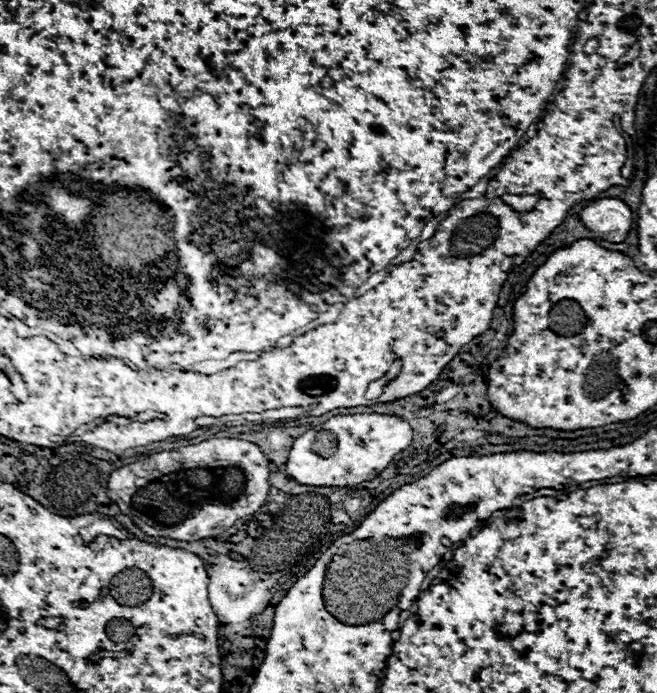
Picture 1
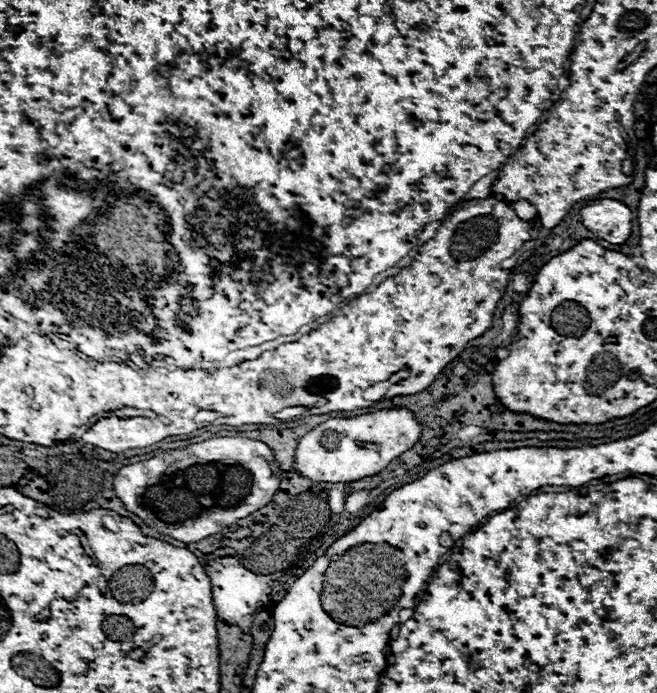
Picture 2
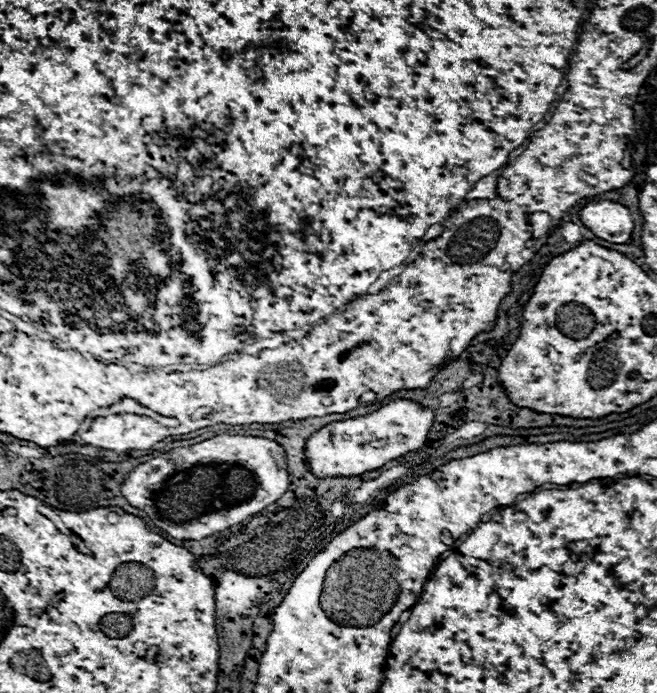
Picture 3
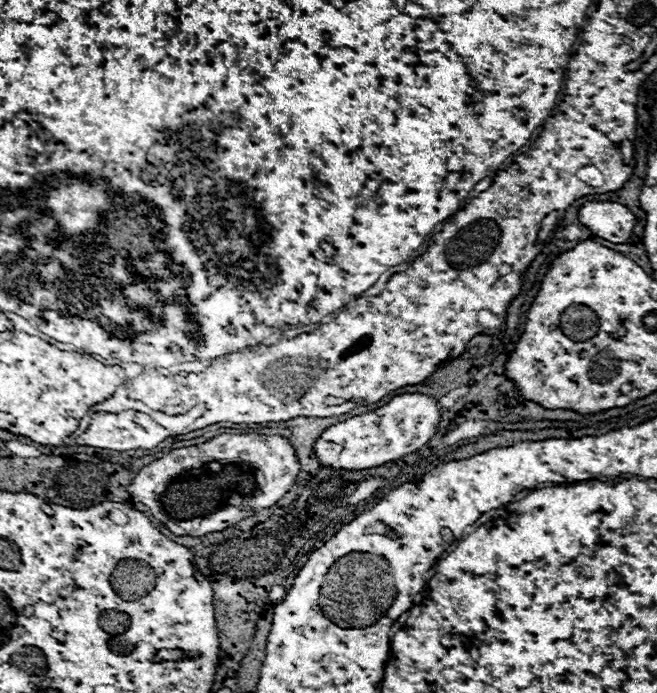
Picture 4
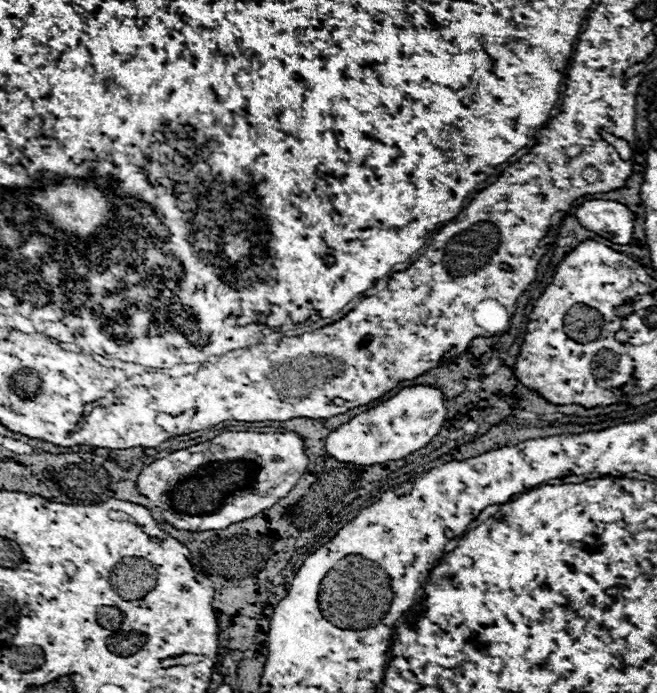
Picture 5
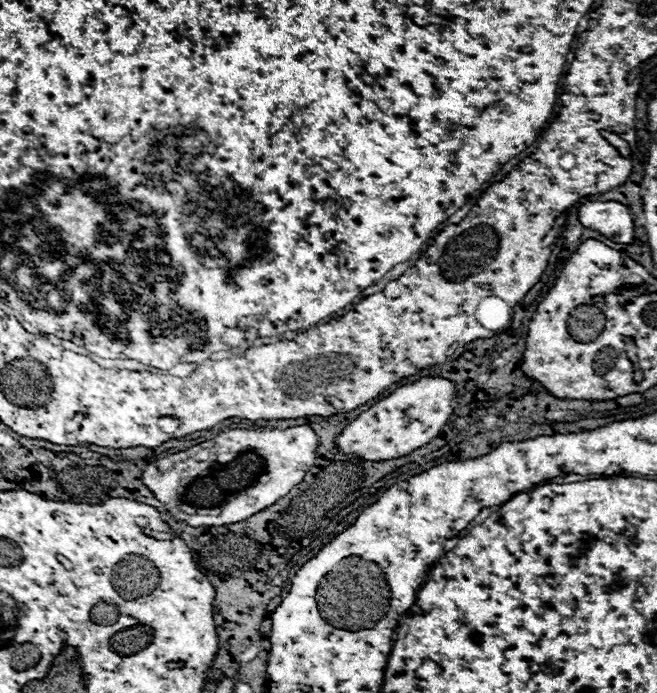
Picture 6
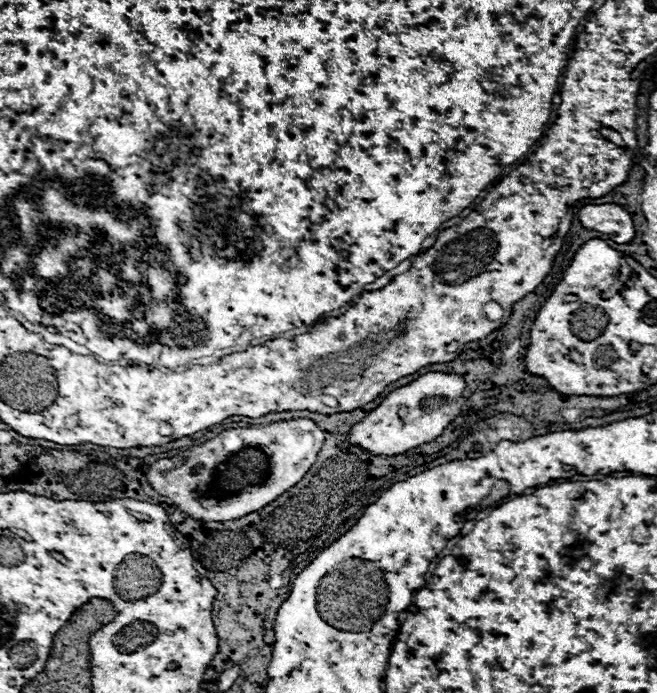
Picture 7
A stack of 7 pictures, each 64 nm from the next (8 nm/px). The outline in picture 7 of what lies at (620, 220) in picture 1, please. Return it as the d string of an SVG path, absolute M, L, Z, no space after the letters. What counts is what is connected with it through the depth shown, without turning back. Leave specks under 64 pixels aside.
M586 204L578 218L584 228L614 236L614 242L628 244L634 238L634 224L630 214L618 204Z

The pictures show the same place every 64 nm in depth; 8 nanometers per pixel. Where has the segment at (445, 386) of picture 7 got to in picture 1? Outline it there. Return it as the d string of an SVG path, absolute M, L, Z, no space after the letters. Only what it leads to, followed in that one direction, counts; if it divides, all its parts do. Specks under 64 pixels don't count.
M384 414L332 416L320 424L320 428L308 430L294 440L286 460L286 476L304 486L352 488L360 482L376 478L410 442L412 430L404 420Z

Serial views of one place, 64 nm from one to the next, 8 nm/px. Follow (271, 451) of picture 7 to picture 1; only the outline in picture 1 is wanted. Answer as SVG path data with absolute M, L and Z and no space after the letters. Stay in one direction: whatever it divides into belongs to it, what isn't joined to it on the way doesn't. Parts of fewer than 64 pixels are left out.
M212 438L194 446L182 446L170 452L152 454L140 462L122 466L110 474L108 498L118 504L120 512L146 534L154 538L172 538L184 542L196 542L214 538L232 528L236 520L246 514L254 514L268 500L268 462L258 446L238 438Z

